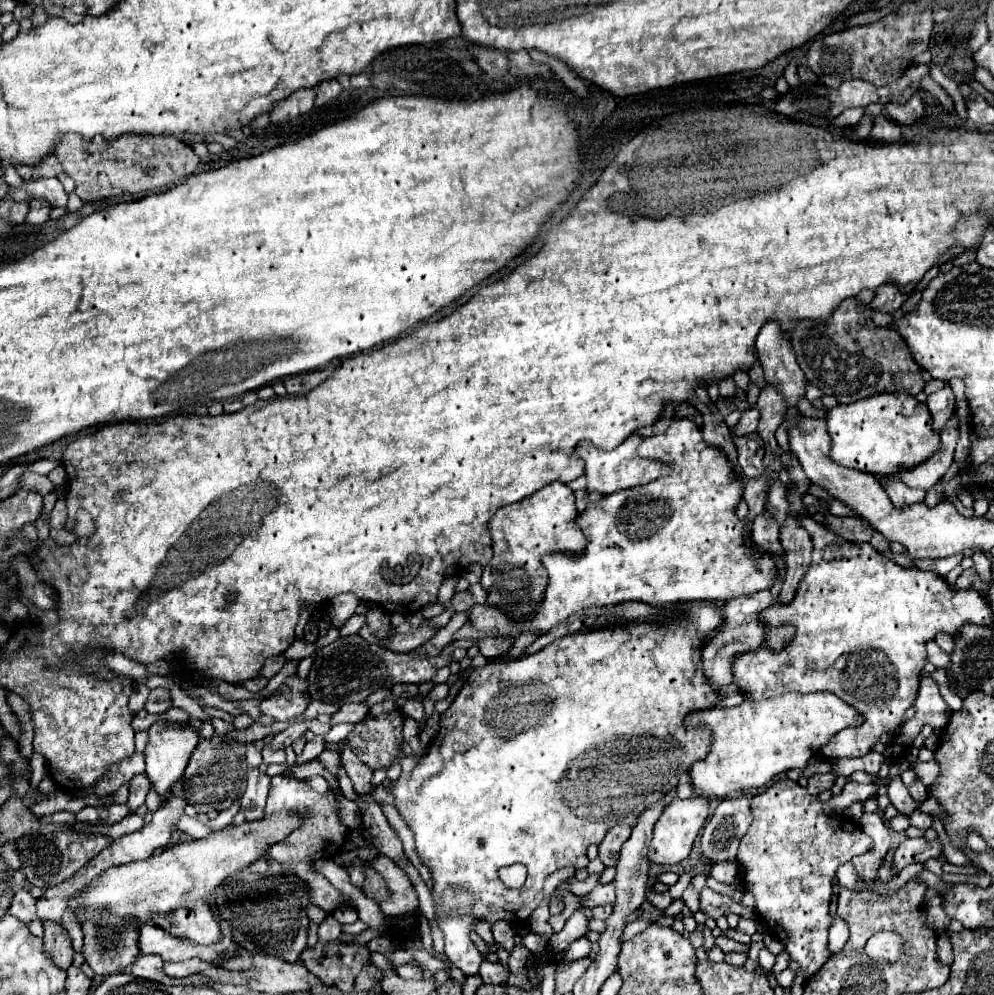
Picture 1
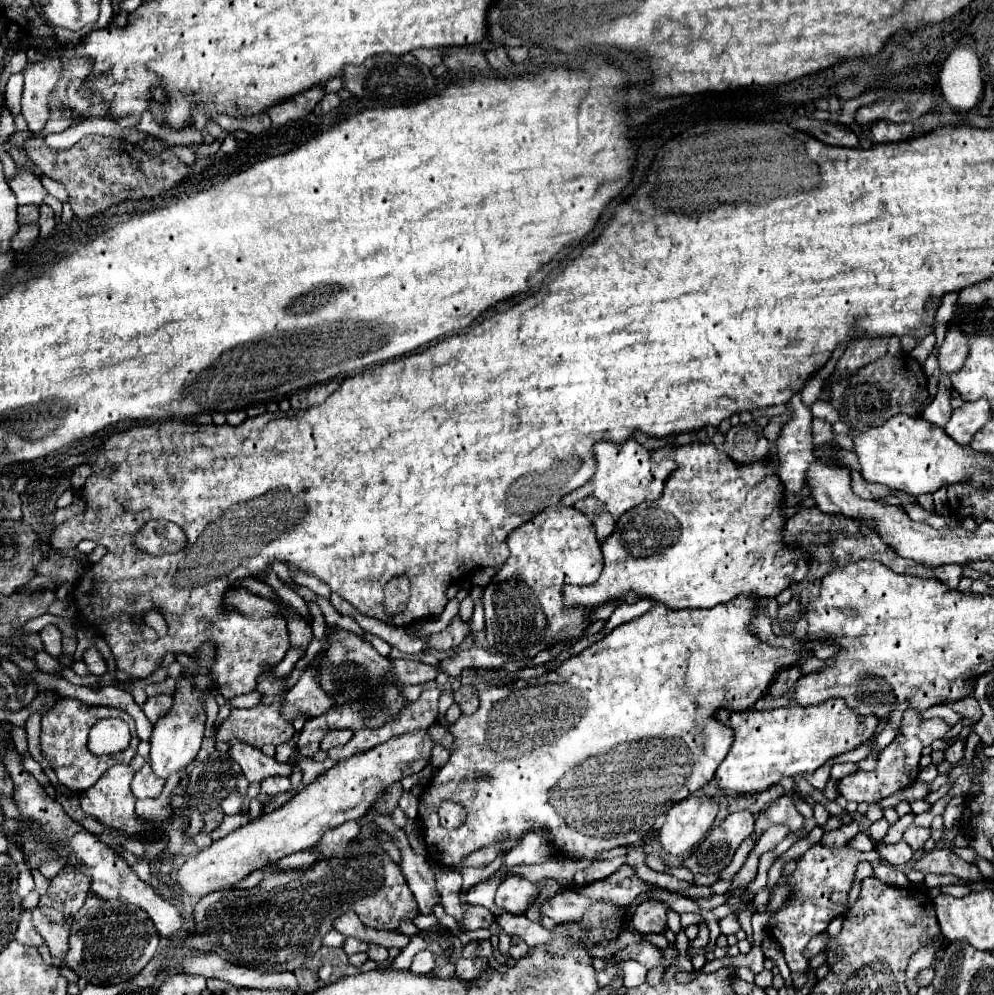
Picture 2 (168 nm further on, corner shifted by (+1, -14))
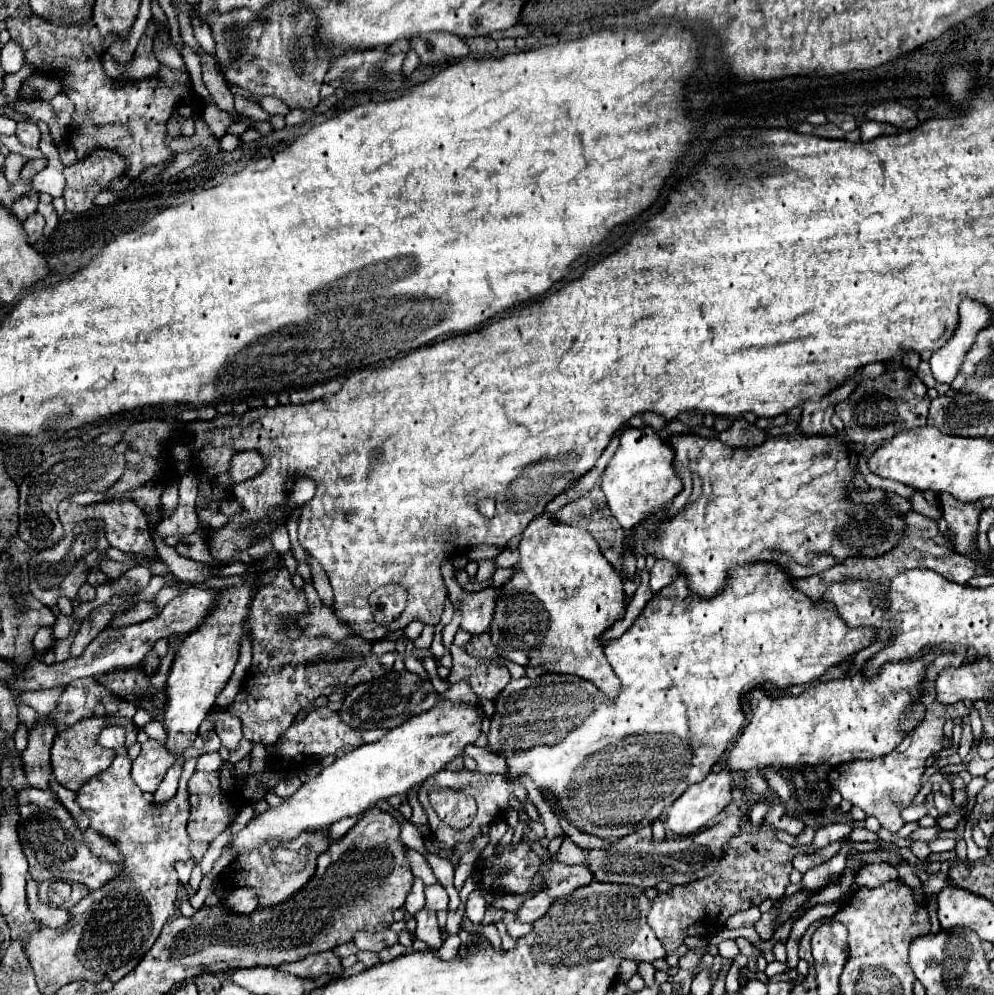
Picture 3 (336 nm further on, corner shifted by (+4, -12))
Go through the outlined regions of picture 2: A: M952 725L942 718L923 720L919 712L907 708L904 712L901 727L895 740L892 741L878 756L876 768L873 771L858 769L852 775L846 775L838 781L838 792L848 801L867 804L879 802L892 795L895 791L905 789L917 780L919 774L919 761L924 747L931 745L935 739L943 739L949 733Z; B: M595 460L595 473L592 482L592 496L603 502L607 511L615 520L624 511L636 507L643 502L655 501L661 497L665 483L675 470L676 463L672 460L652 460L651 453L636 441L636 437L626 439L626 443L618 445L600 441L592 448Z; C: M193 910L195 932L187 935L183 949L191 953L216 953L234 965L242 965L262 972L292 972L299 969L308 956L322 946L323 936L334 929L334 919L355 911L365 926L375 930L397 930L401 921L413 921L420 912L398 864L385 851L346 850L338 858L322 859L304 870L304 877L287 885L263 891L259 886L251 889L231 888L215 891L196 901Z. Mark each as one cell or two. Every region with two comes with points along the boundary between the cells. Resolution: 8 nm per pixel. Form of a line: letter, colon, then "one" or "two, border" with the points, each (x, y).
A: one
B: one
C: one

